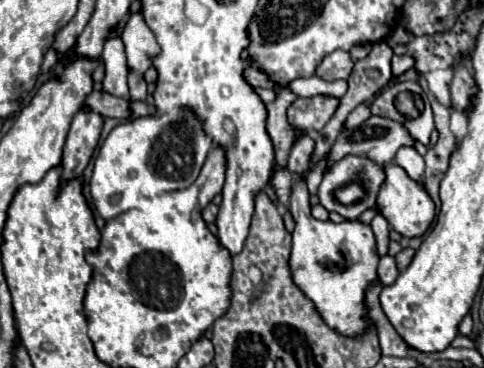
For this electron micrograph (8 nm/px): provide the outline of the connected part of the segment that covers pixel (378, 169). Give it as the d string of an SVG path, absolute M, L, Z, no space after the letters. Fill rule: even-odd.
M344 156L336 164L332 164L324 174L322 184L318 188L318 198L328 212L338 212L346 220L356 220L366 208L376 206L376 196L382 182L384 182L384 164L376 164L374 160L362 156ZM352 180L362 182L362 186L366 188L366 196L360 202L348 206L340 204L334 192Z

